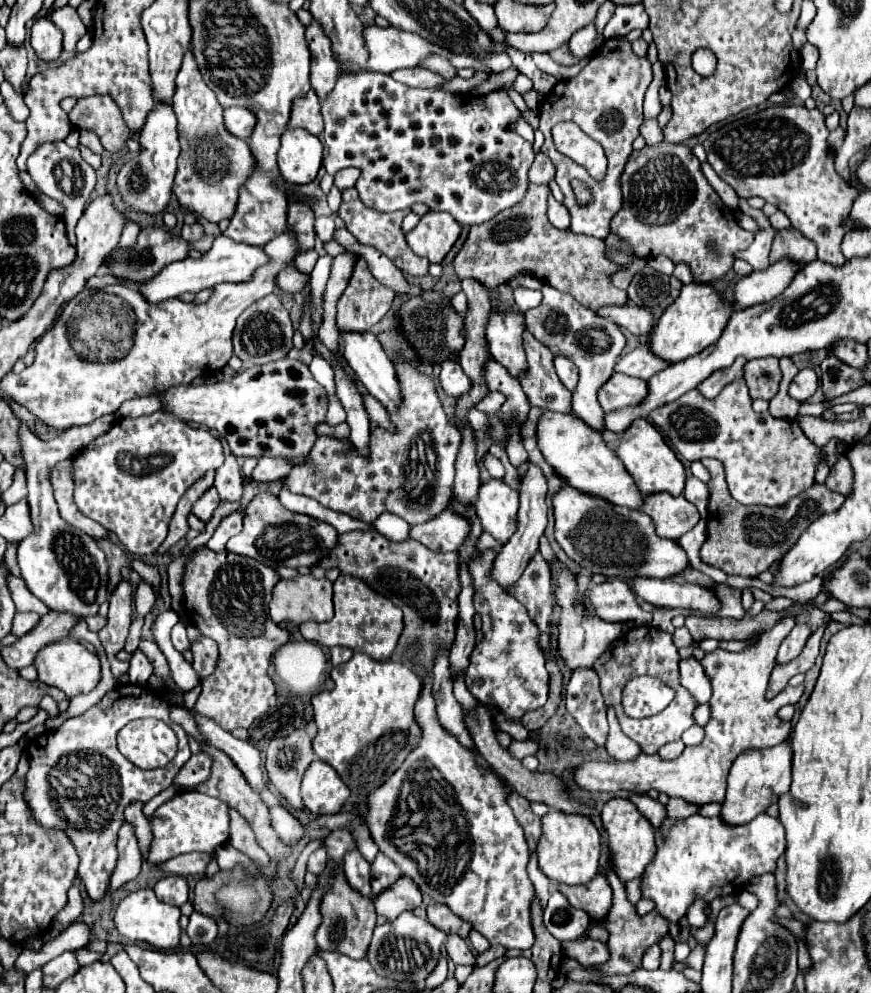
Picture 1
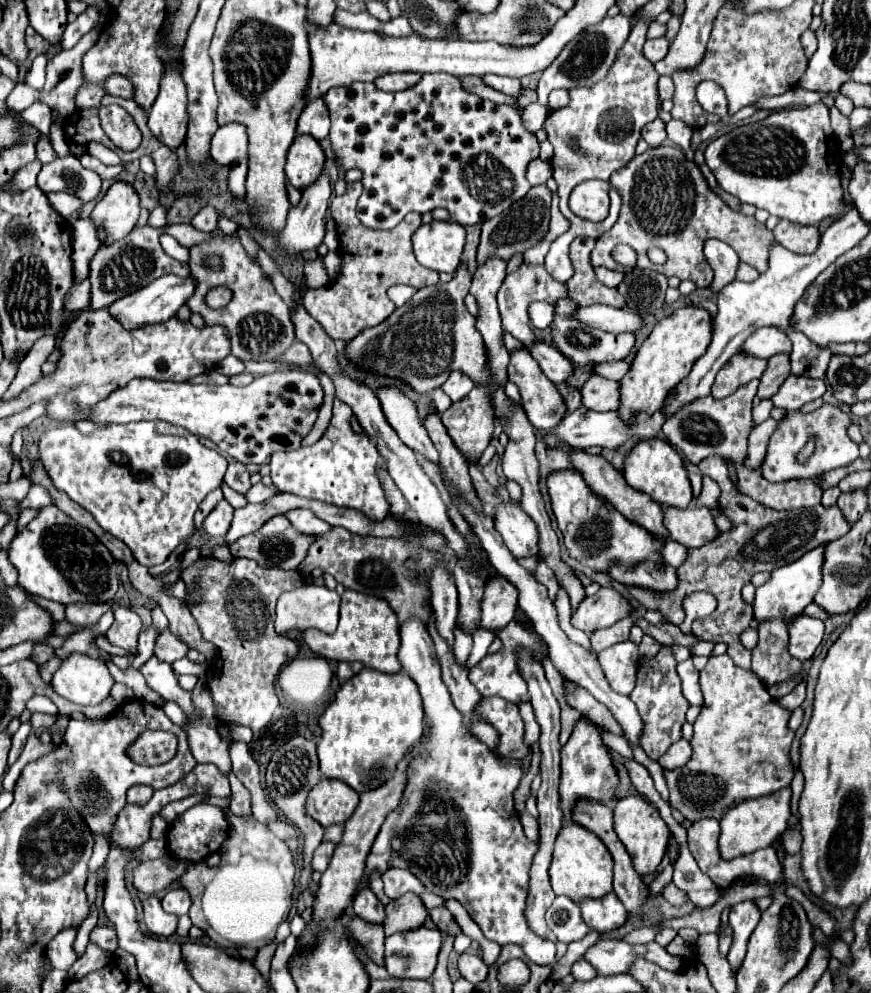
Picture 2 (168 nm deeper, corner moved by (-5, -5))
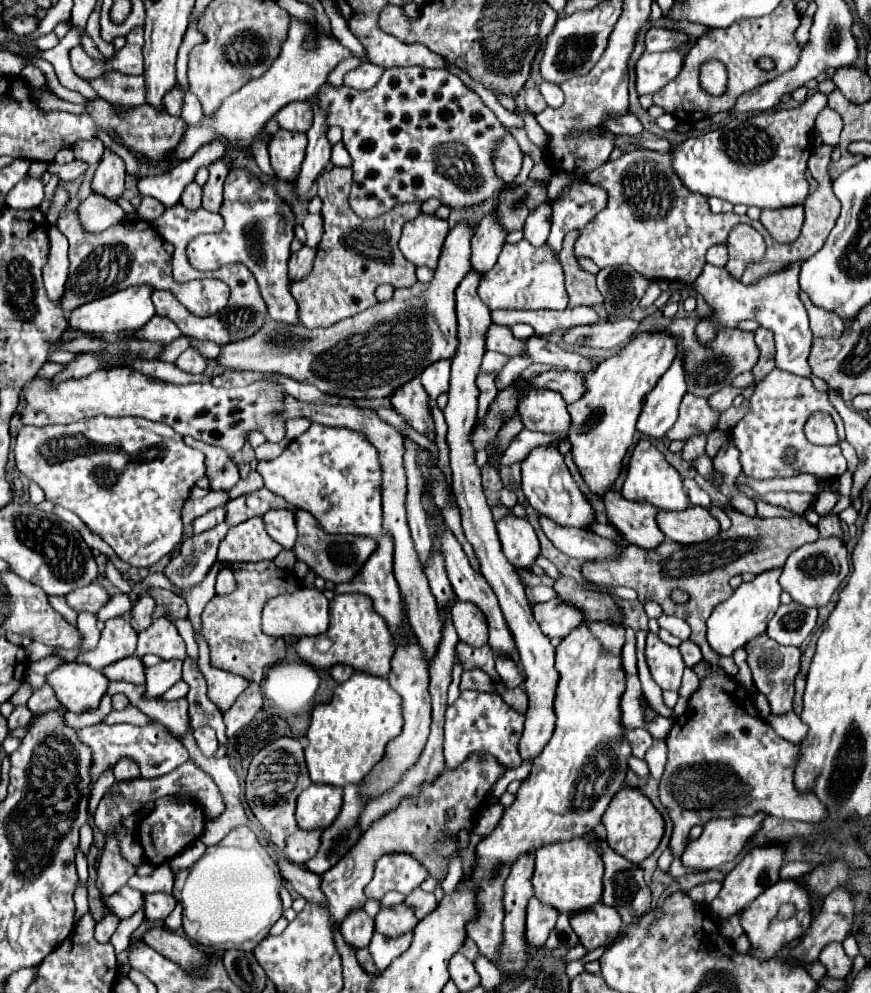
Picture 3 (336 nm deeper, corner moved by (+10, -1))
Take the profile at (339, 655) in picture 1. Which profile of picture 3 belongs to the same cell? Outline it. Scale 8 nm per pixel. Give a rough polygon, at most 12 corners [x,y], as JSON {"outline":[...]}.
{"outline":[[335,664],[329,672],[337,682],[353,674],[347,664]]}

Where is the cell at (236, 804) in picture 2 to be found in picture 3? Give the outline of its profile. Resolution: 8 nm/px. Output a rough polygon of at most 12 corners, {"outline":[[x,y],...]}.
{"outline":[[213,728],[193,730],[205,756],[215,756],[219,744]]}

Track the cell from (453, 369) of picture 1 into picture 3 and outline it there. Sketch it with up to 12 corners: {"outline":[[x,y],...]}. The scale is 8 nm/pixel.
{"outline":[[449,362],[431,364],[421,382],[429,398],[449,390]]}

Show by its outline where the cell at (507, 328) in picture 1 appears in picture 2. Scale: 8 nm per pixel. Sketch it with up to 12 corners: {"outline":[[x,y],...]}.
{"outline":[[526,348],[510,354],[508,378],[536,430],[552,430],[566,402]]}

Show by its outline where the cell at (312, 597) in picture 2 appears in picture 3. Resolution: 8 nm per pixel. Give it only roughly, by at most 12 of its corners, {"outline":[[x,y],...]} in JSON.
{"outline":[[321,590],[279,594],[263,608],[269,636],[319,636],[329,628]]}

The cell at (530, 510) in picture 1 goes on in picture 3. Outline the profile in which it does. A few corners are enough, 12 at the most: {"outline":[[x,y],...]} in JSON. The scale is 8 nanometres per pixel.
{"outline":[[457,600],[451,610],[461,642],[487,644],[485,614]]}

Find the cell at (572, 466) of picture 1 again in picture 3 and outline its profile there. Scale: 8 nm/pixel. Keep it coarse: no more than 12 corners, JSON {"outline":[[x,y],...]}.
{"outline":[[603,494],[609,524],[629,544],[651,550],[665,540],[657,510]]}

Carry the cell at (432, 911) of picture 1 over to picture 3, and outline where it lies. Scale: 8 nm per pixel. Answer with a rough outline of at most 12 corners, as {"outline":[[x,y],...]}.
{"outline":[[417,888],[405,898],[415,916],[423,920],[437,908],[435,896]]}

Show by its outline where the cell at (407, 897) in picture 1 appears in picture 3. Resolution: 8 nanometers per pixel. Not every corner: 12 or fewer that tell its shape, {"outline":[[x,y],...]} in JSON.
{"outline":[[405,904],[381,908],[375,930],[397,938],[417,926]]}

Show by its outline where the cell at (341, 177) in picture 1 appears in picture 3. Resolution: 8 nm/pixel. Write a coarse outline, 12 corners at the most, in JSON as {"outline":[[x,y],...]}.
{"outline":[[343,142],[333,146],[333,166],[349,168],[351,158]]}

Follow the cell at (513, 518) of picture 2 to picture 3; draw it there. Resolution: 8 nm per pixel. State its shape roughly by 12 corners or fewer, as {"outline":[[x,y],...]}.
{"outline":[[497,520],[505,558],[529,570],[541,552],[529,520]]}

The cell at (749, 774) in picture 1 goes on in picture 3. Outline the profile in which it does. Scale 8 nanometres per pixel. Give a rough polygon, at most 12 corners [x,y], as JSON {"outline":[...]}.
{"outline":[[765,814],[713,818],[681,862],[717,868],[735,860]]}

